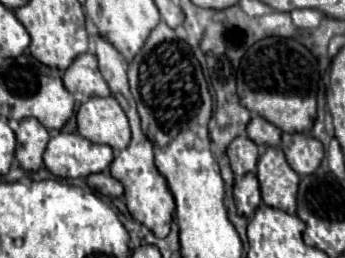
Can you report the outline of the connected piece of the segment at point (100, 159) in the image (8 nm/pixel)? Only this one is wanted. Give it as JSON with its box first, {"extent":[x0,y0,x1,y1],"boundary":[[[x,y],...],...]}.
{"extent":[44,132,114,178],"boundary":[[[60,132],[50,138],[44,152],[46,168],[60,178],[78,178],[102,172],[110,166],[114,154],[106,144],[94,144],[80,134]]]}

